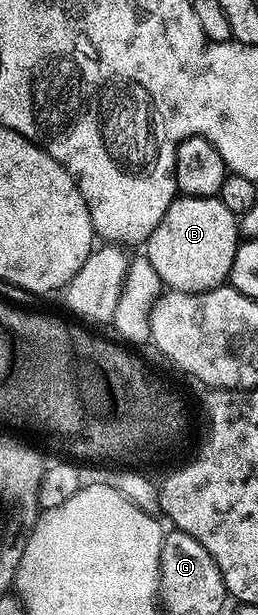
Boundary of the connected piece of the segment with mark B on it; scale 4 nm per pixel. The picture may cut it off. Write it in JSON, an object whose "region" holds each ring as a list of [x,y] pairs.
{"region":[[[217,196],[176,197],[161,224],[147,237],[145,255],[167,290],[196,294],[224,285],[230,279],[233,256],[241,241],[237,216]]]}

